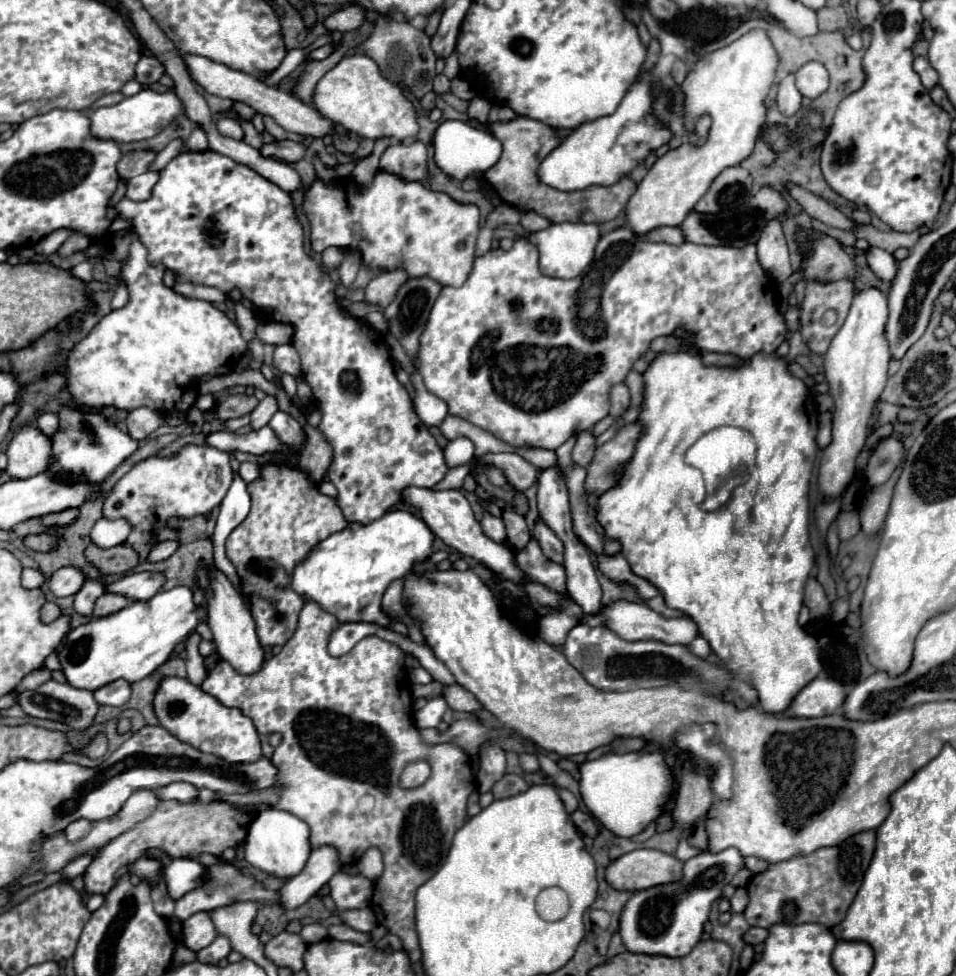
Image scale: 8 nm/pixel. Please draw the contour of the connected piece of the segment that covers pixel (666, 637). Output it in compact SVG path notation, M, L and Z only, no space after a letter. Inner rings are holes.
M615 601L611 605L603 605L599 613L593 615L585 615L581 619L581 623L589 625L589 627L607 627L611 629L617 637L625 639L625 641L641 641L641 639L655 639L655 641L665 641L669 645L679 643L679 645L687 645L697 637L697 625L689 619L689 617L679 617L679 619L665 619L659 613L655 613L653 609L649 609L645 603L631 603L631 601Z

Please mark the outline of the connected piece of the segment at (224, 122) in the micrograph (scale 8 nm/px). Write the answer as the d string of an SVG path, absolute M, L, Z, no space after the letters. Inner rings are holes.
M229 117L219 119L219 121L217 121L217 129L219 129L219 133L225 135L225 137L231 137L231 139L237 139L237 141L243 139L243 129L241 129L241 125L239 125L237 121L229 119Z

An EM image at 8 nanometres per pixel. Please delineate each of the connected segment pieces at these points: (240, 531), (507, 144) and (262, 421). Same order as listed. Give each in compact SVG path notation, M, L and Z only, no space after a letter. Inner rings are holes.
M261 465L261 477L249 483L253 499L251 513L227 537L225 549L229 561L243 579L243 591L251 597L251 615L257 625L257 637L263 647L285 645L297 629L297 617L305 601L291 589L285 589L293 565L325 537L341 531L347 521L333 497L319 493L317 485L291 465Z
M517 117L509 123L493 123L487 129L501 141L503 155L489 171L485 171L483 179L497 191L497 195L519 211L537 211L547 217L551 223L565 223L565 221L583 221L583 223L603 223L615 219L627 205L629 197L635 193L635 183L629 177L623 177L617 185L611 187L593 187L585 191L557 191L545 183L541 183L535 175L537 165L543 157L559 145L559 139L553 133L553 127L533 121L529 117Z
M267 395L263 401L259 401L259 405L255 407L255 411L251 413L251 427L253 429L261 429L269 423L269 419L275 415L275 411L279 409L277 397Z

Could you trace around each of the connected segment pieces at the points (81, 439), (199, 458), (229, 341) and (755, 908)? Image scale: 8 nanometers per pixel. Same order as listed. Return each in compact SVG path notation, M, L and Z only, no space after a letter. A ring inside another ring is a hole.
M65 407L59 413L61 433L53 437L53 453L57 457L57 473L65 479L79 479L85 477L91 483L103 483L135 449L137 441L119 431L115 425L107 423L101 415L87 411L87 409L69 409Z
M187 445L175 457L147 457L133 465L133 469L123 475L123 479L105 497L103 515L109 519L129 519L133 531L125 543L137 549L141 557L147 557L151 549L149 541L155 541L157 531L167 523L169 517L177 515L189 519L201 513L209 513L215 505L223 501L231 481L233 469L231 455L227 451L219 451L209 445Z
M131 231L129 257L119 271L119 277L129 291L127 305L105 315L91 333L67 353L65 361L53 369L53 373L65 377L65 387L75 405L91 409L117 407L123 411L149 407L161 415L167 425L183 425L187 411L197 399L197 381L203 375L227 375L235 371L241 355L247 351L247 341L241 337L241 329L213 303L185 297L167 287L163 275L165 267L147 261L145 245L139 241L139 235Z
M863 831L853 835L853 841L843 843L841 847L821 847L809 855L797 855L787 861L771 863L767 871L751 877L747 885L749 905L743 911L745 919L753 927L773 927L775 923L783 925L801 925L801 923L821 923L825 927L835 927L843 921L857 889L861 887L863 875L873 859L875 851L875 831ZM853 845L853 863L845 859Z

